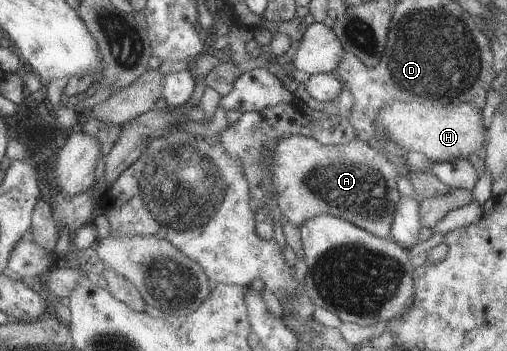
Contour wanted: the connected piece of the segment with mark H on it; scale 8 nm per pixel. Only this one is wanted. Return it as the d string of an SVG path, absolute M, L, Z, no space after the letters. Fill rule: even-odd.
M416 102L387 103L375 115L387 133L387 137L404 150L421 153L423 157L440 163L459 157L467 158L480 152L486 145L488 121L471 103L449 106L427 106Z

